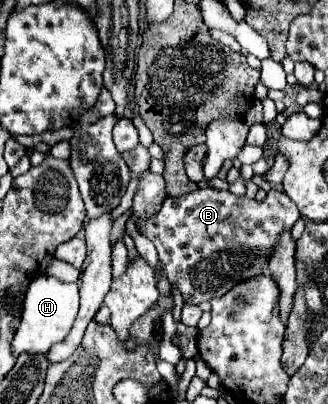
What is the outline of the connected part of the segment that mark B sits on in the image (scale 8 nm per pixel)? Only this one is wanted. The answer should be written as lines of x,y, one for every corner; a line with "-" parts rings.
205,186
187,196
165,198
153,218
139,222
139,232
155,244
165,276
179,286
183,300
199,304
223,296
247,278
259,276
271,258
277,234
291,230
299,216
295,202
275,188
267,192
265,200
257,201

